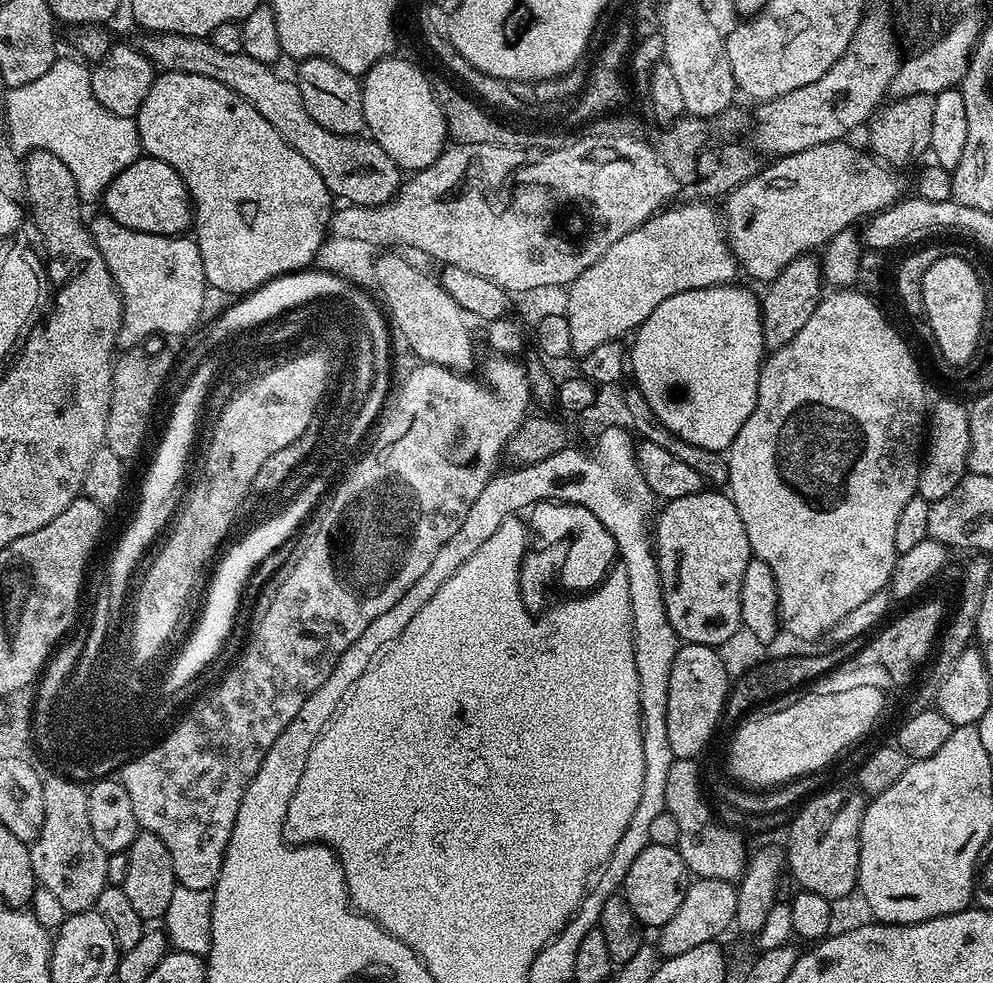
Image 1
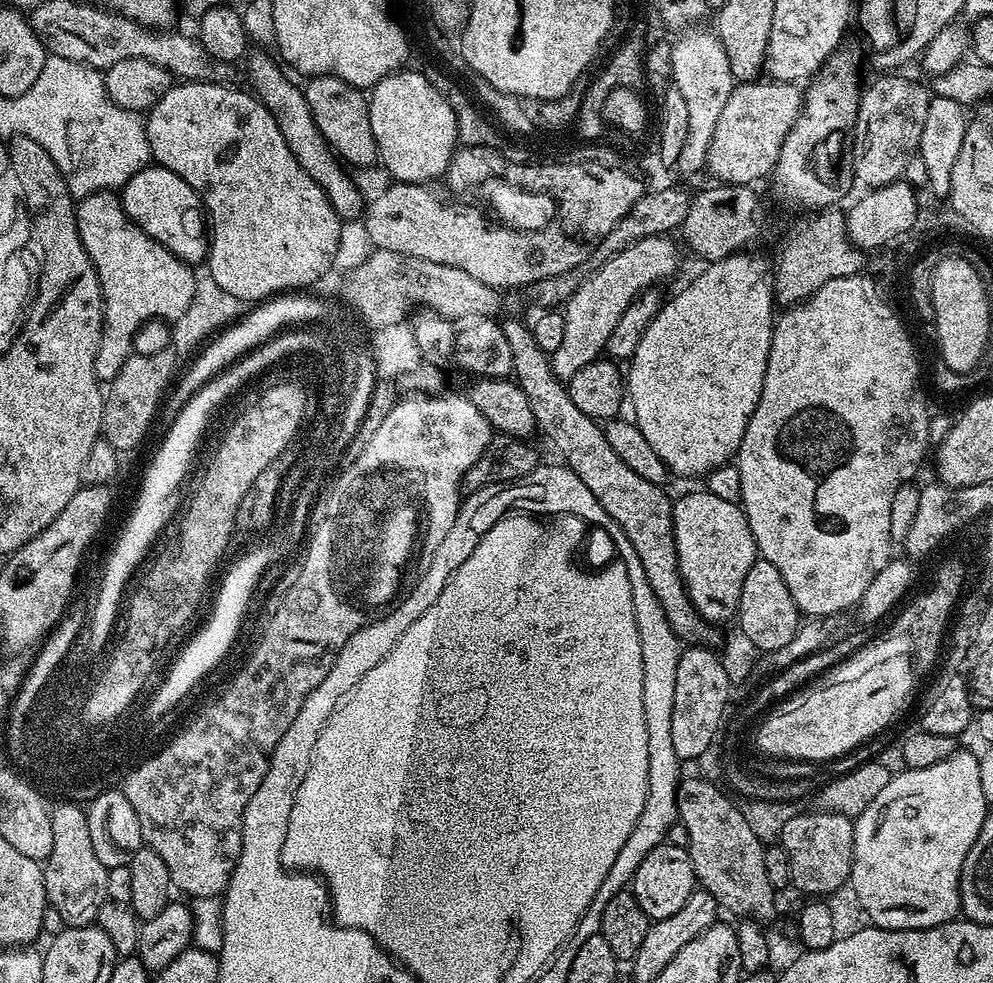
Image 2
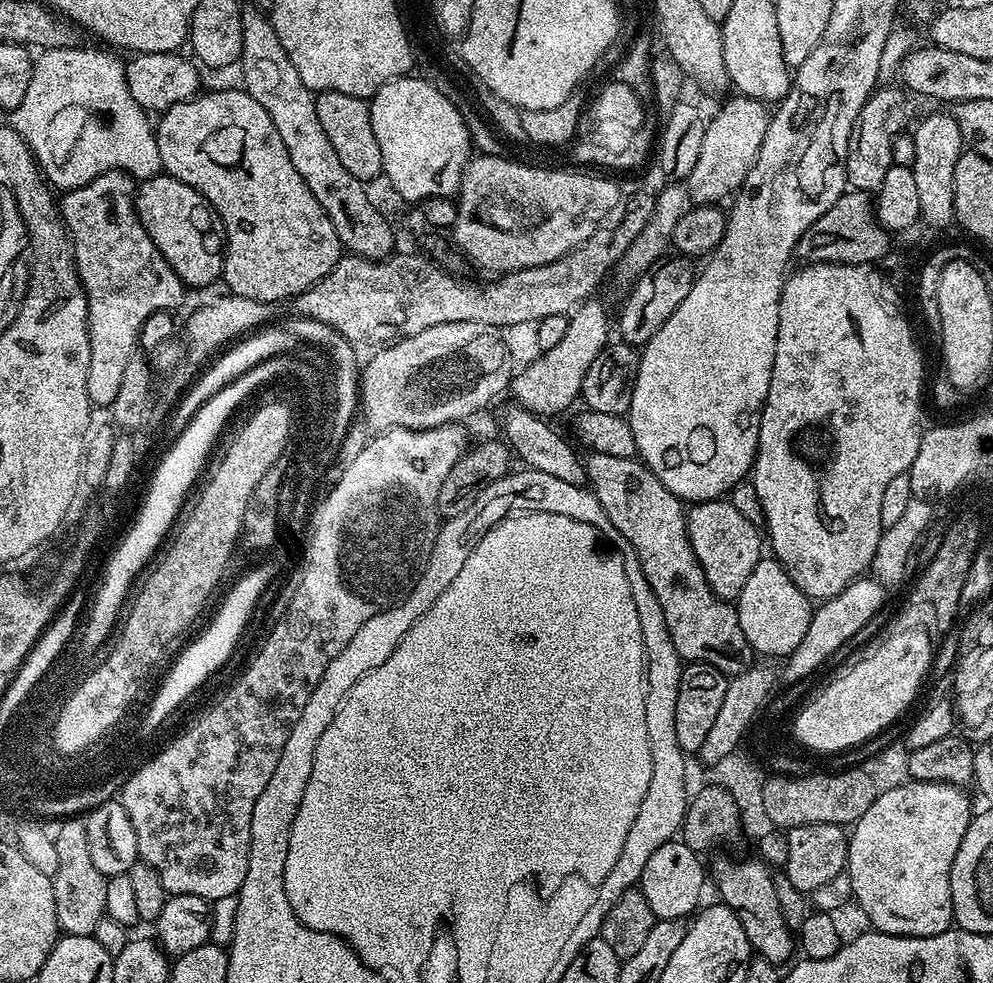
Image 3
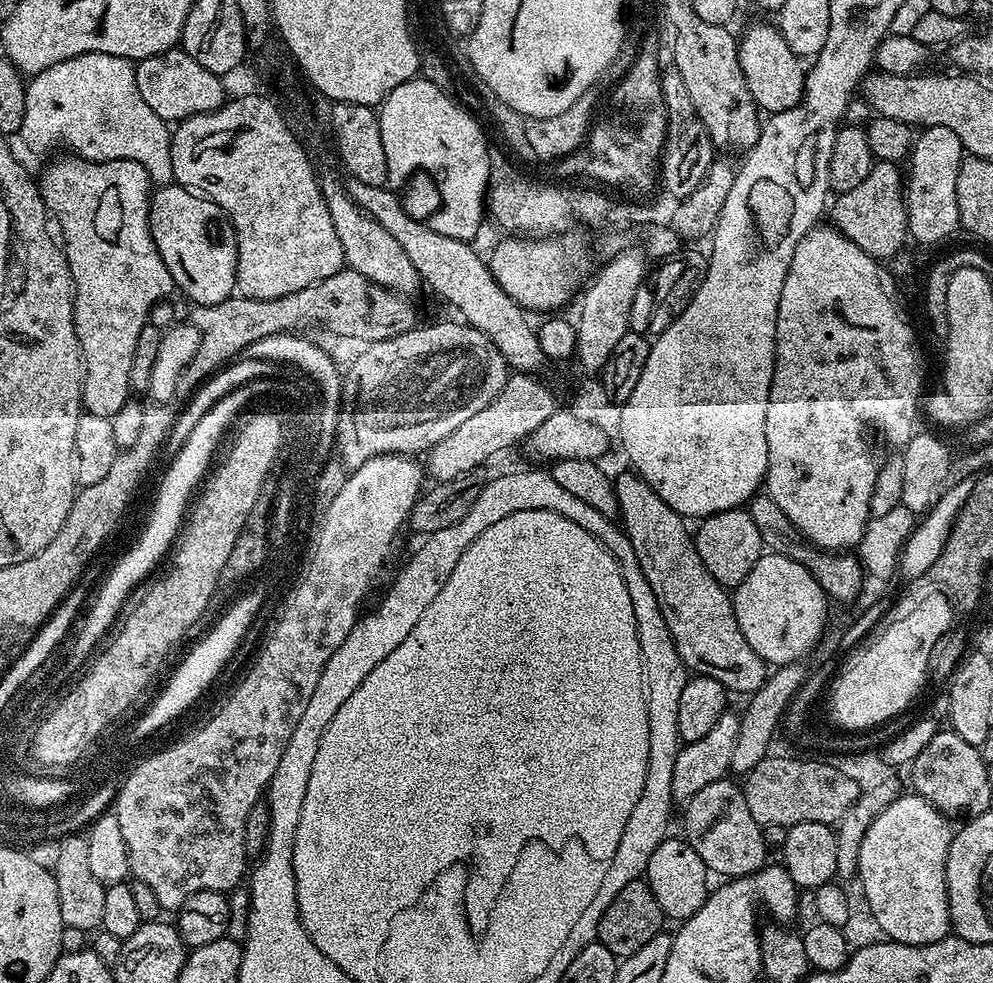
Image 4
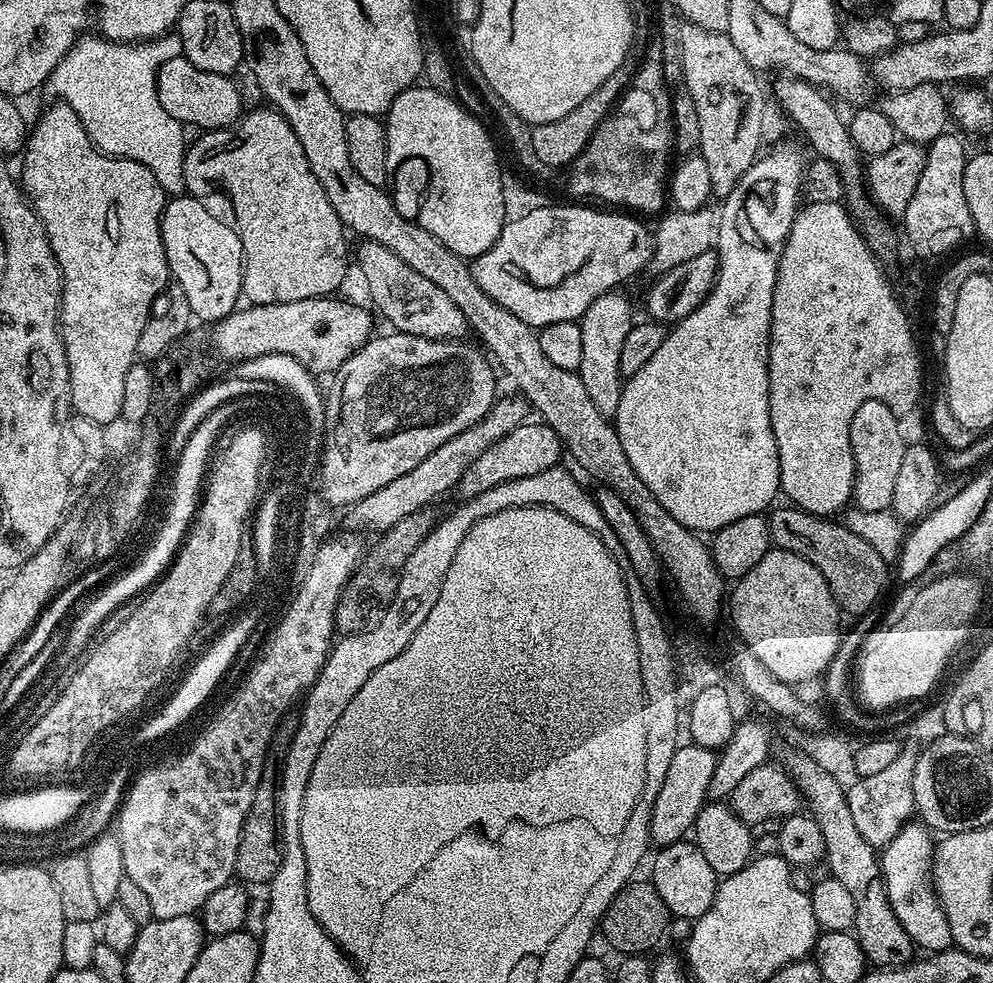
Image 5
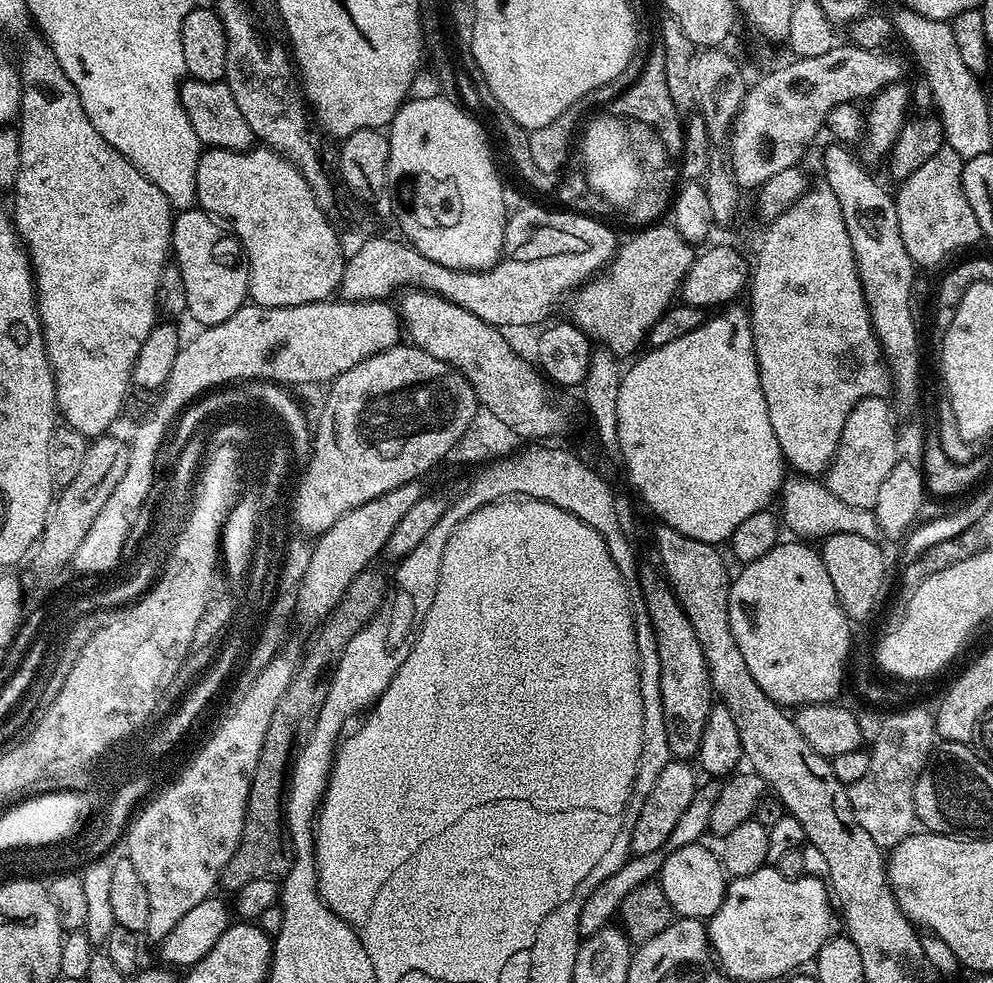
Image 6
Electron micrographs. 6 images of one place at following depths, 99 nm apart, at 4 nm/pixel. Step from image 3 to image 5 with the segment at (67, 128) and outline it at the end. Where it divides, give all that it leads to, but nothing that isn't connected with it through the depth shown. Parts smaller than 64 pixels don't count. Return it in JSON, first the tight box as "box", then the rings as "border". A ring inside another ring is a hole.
{"box":[46,34,186,194],"border":[[[88,34],[76,41],[46,81],[57,96],[55,99],[72,108],[101,152],[146,166],[146,170],[158,178],[158,186],[165,194],[185,191],[186,128],[162,110],[156,75],[166,61],[181,52],[180,37],[176,34],[139,42],[117,42]]]}

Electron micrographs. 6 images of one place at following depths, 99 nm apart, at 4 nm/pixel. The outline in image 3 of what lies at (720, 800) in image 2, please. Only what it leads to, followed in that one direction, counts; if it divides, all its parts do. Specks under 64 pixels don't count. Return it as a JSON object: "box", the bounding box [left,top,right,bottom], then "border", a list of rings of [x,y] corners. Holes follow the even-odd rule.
{"box":[716,858,794,966],"border":[[[759,858],[720,860],[716,864],[719,899],[736,915],[738,922],[742,922],[742,930],[746,930],[748,945],[752,947],[753,953],[765,956],[771,964],[784,966],[793,959],[794,932],[788,929],[788,920],[784,917],[784,908],[780,905],[780,896],[776,893],[776,884],[771,875],[773,873],[768,865]]]}

